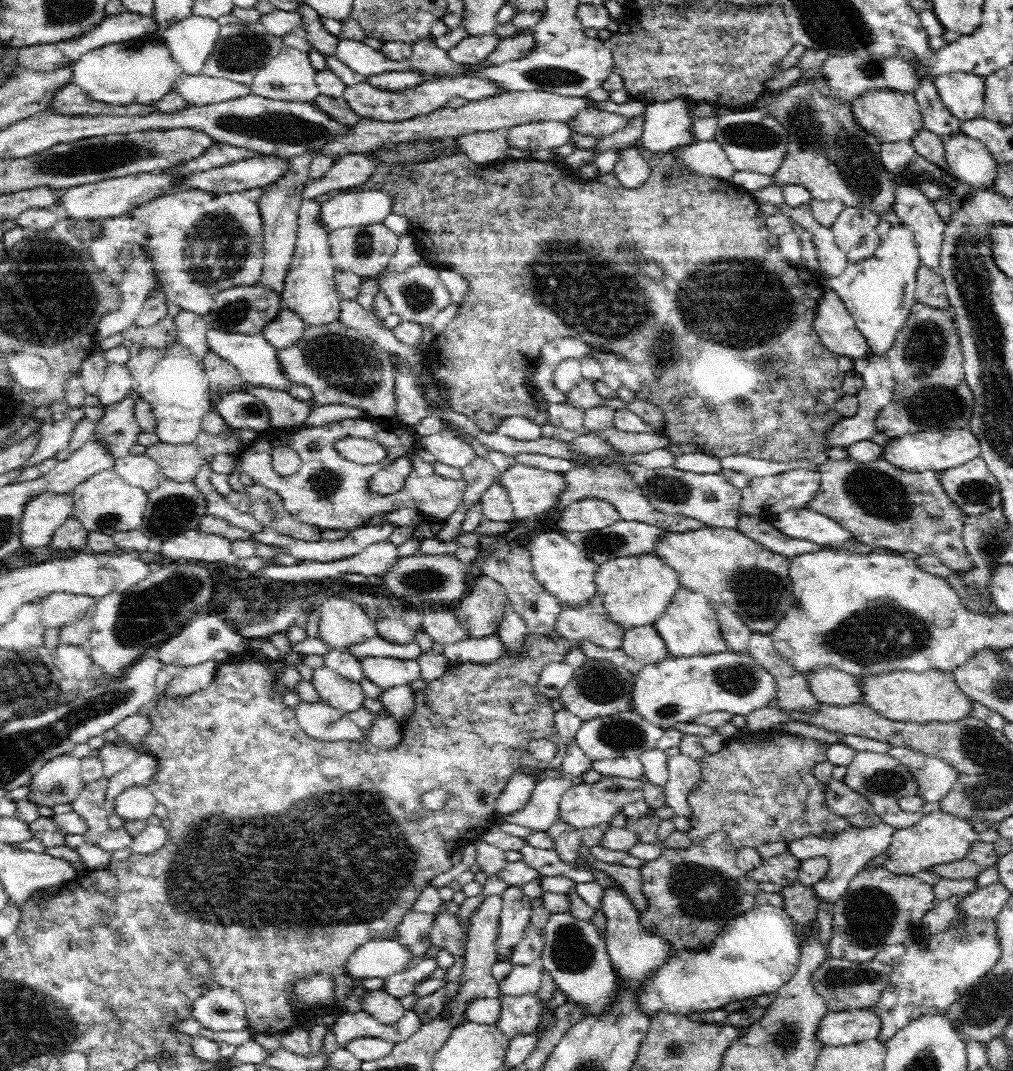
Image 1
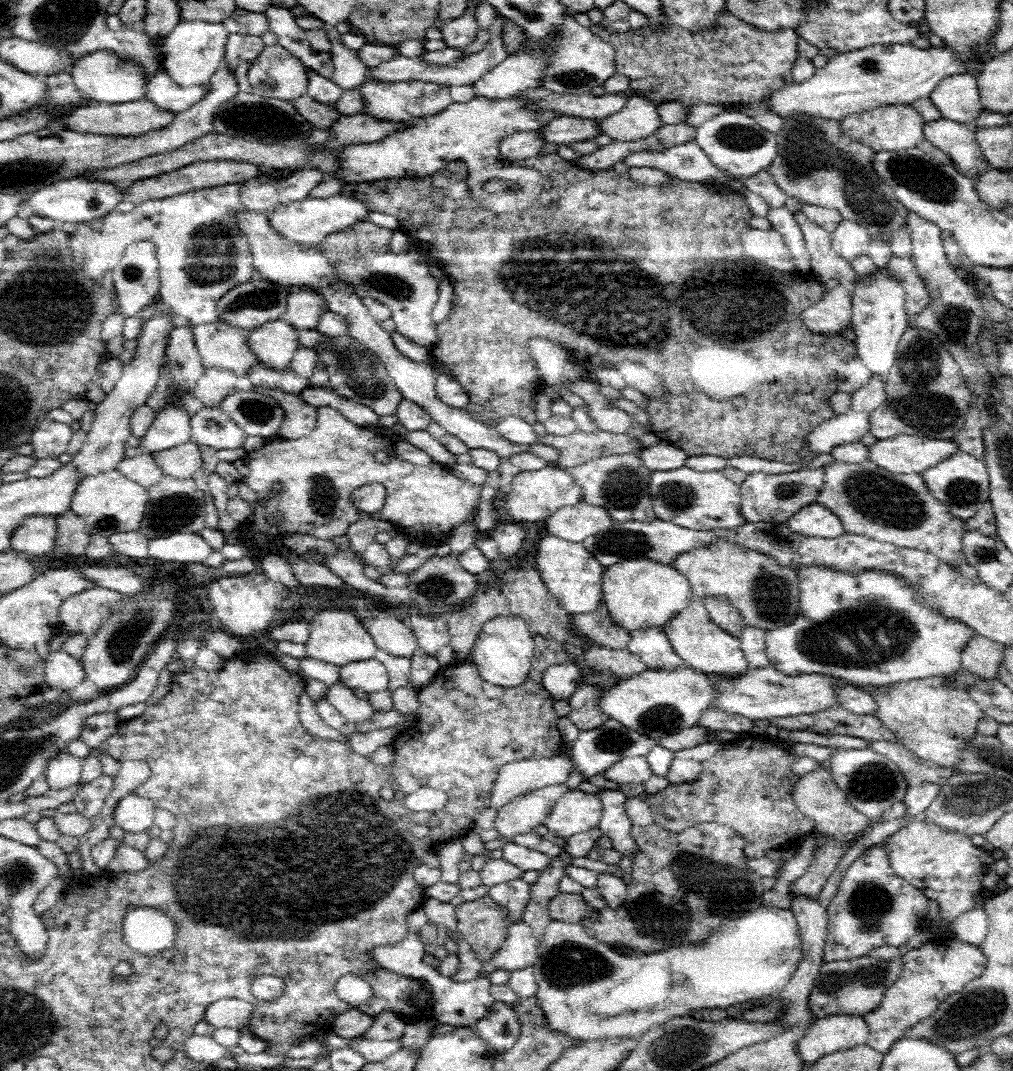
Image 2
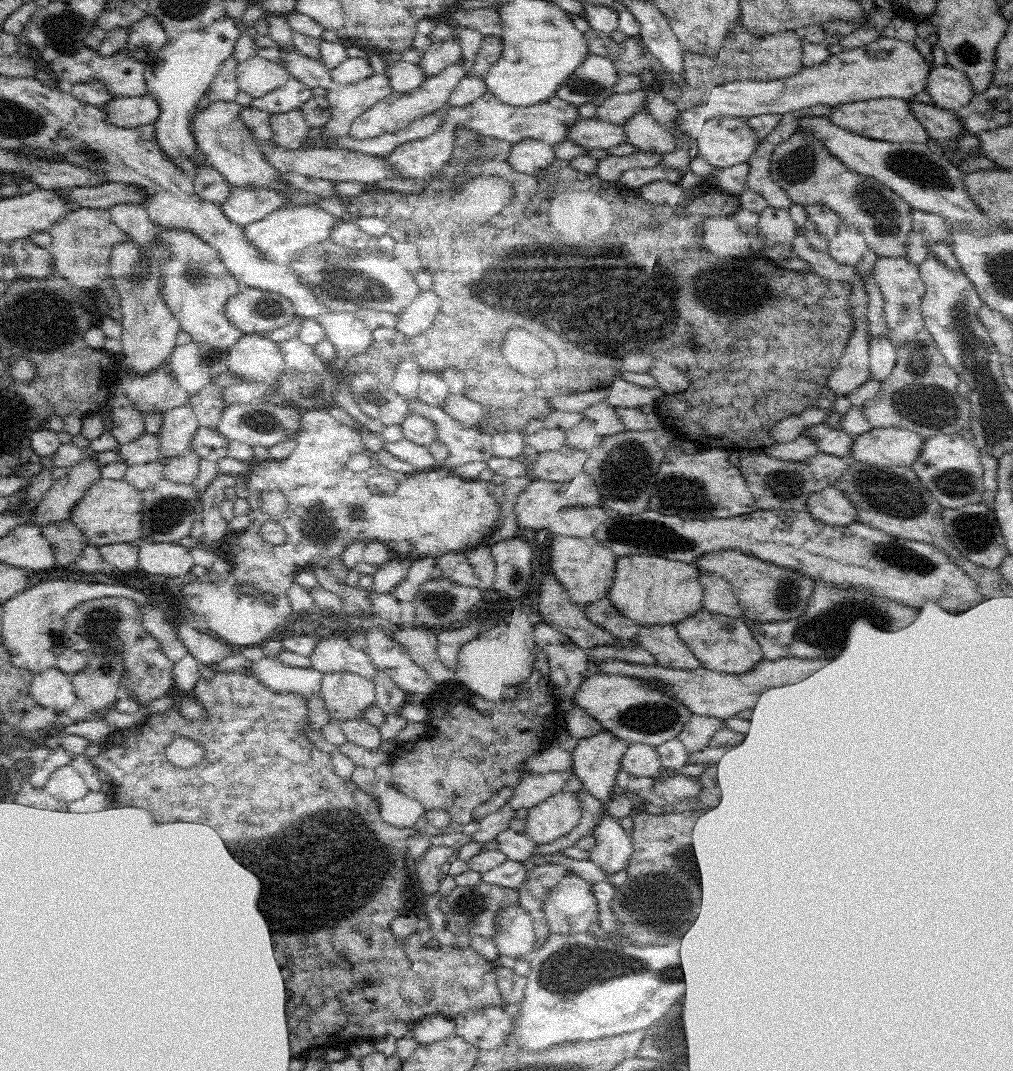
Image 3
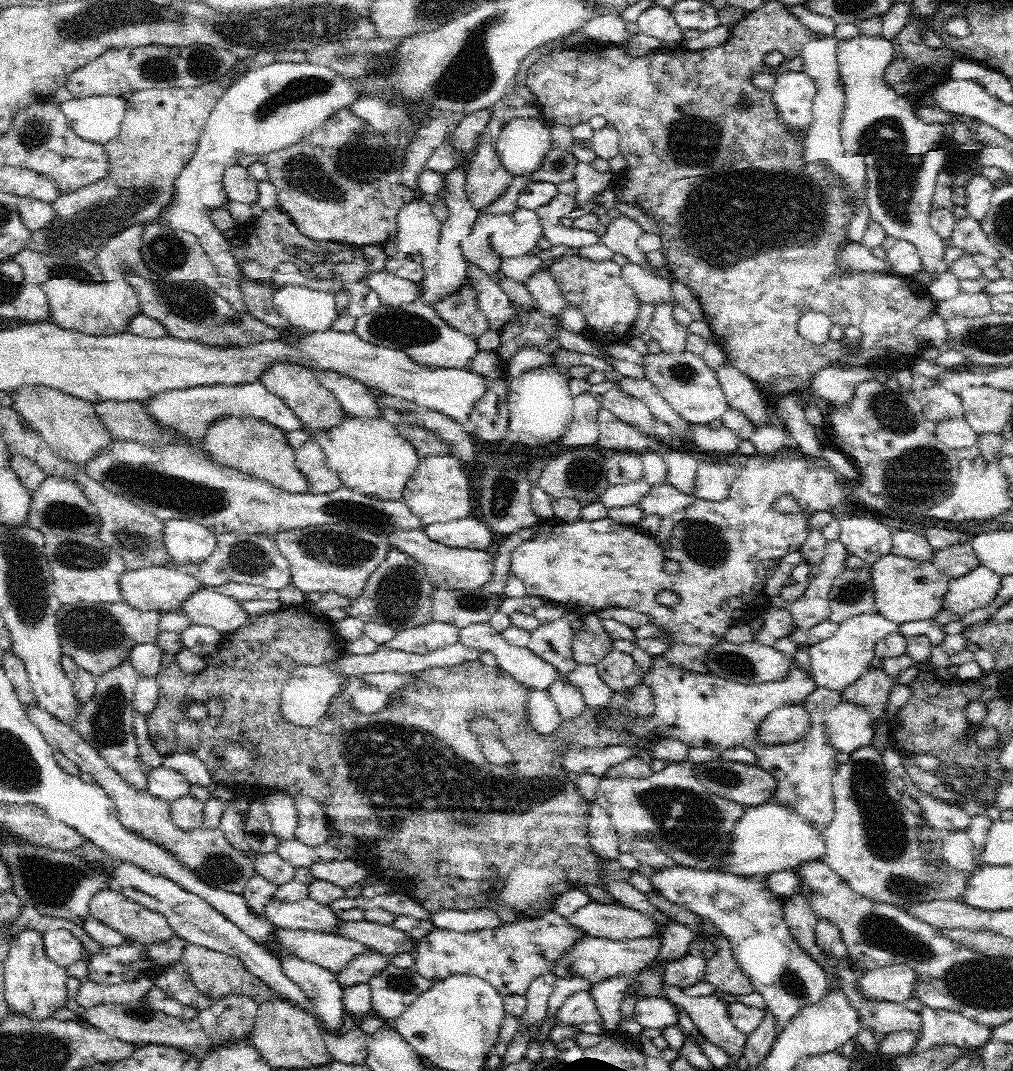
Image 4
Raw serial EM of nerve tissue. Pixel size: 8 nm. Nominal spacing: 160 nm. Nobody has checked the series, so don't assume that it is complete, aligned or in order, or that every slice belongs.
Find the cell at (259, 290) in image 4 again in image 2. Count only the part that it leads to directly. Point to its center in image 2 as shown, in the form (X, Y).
(838, 822)

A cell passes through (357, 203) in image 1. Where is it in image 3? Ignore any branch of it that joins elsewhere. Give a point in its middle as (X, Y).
(284, 235)

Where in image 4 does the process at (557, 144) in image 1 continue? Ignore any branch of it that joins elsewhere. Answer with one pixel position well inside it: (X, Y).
(383, 938)

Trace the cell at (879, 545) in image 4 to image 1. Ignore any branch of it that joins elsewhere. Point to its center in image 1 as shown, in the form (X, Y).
(194, 545)

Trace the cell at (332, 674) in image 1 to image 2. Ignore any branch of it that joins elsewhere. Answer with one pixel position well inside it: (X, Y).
(356, 711)

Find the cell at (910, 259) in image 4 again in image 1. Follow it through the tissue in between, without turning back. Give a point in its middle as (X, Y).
(137, 803)

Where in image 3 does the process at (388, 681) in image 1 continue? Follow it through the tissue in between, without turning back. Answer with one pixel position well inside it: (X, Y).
(346, 695)

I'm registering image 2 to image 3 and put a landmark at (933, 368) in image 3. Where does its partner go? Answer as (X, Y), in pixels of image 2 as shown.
(930, 377)

